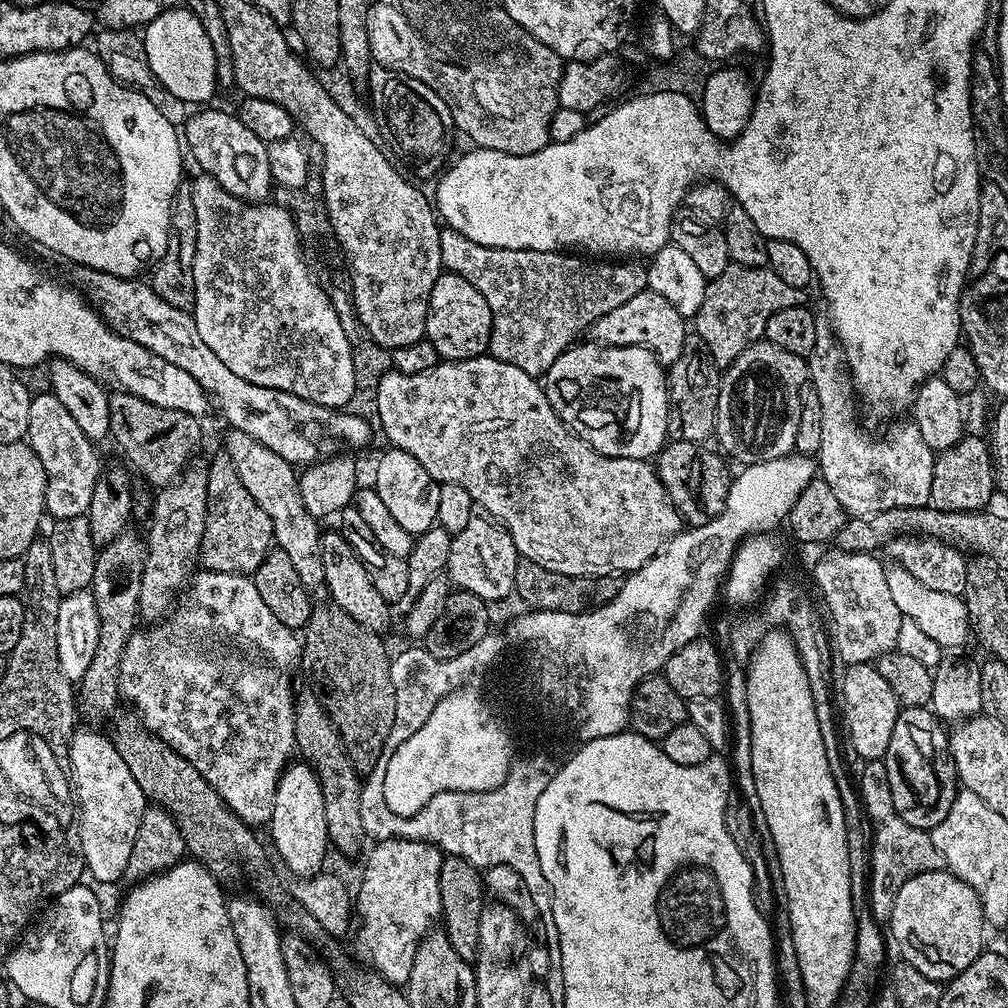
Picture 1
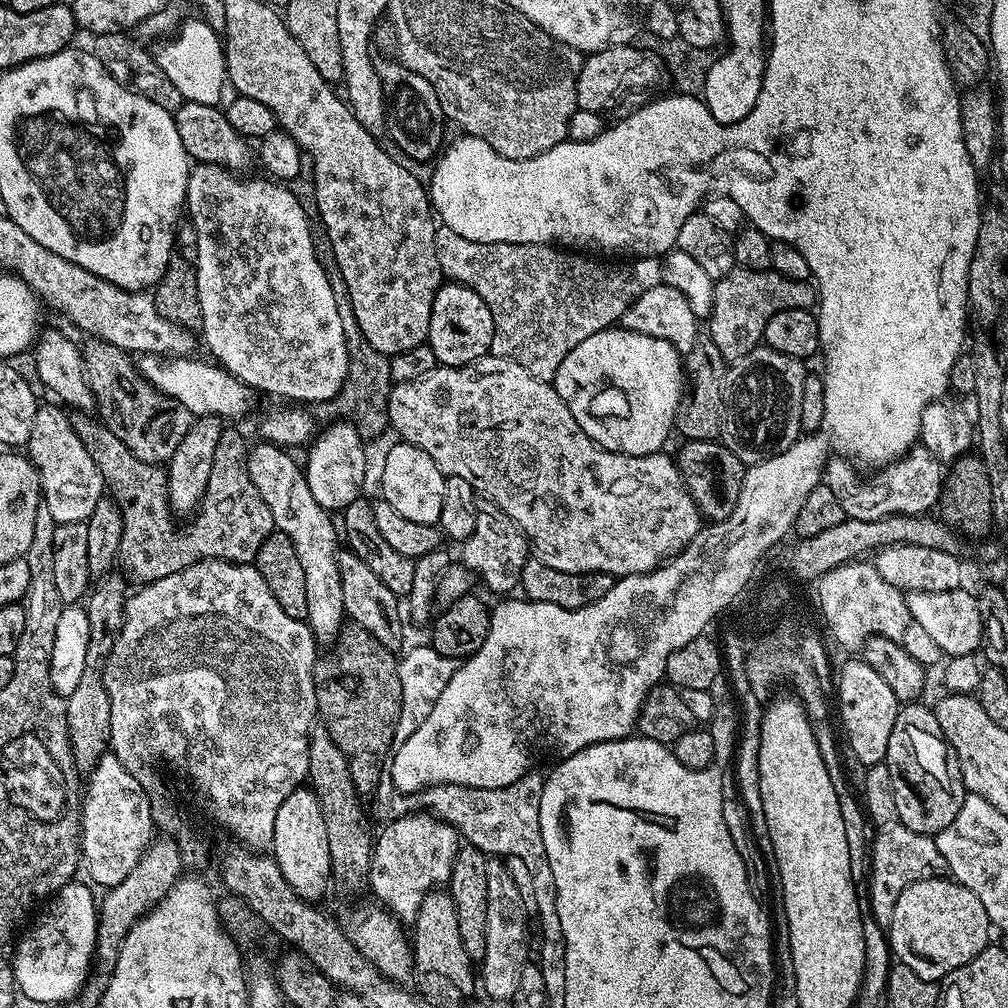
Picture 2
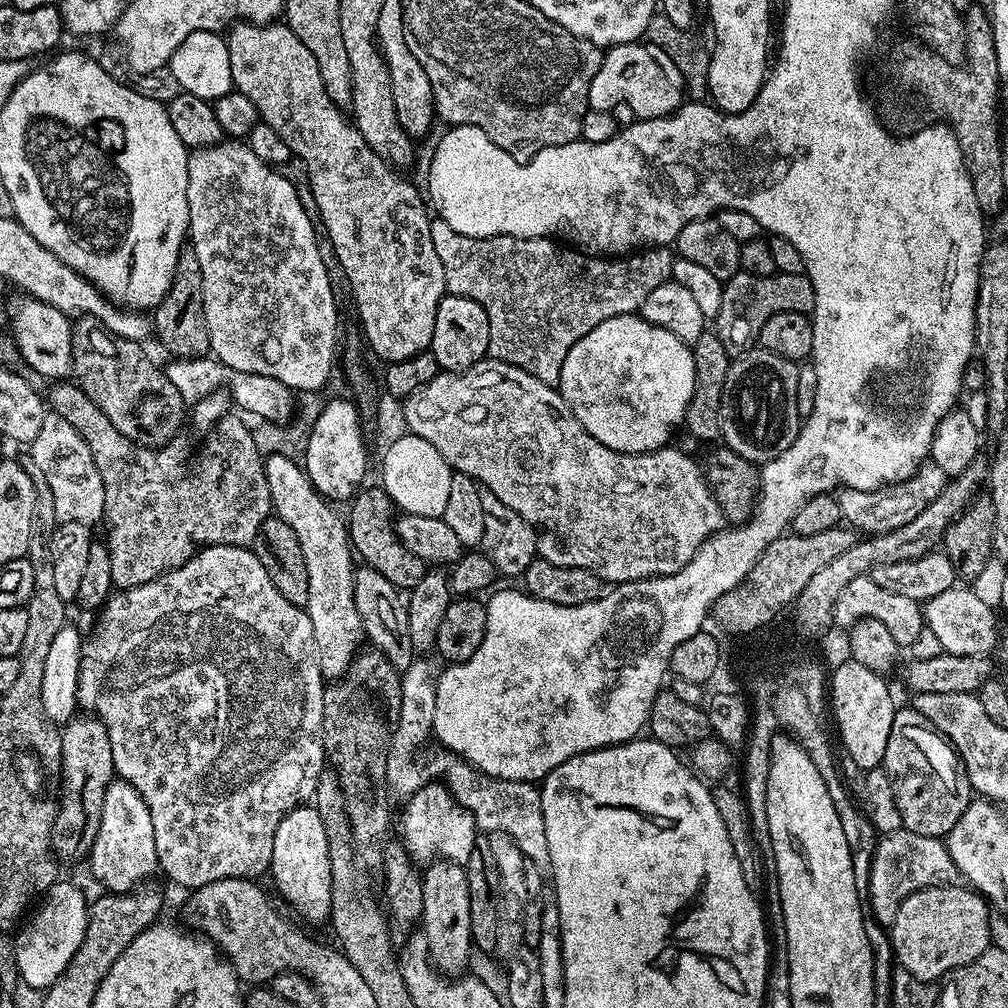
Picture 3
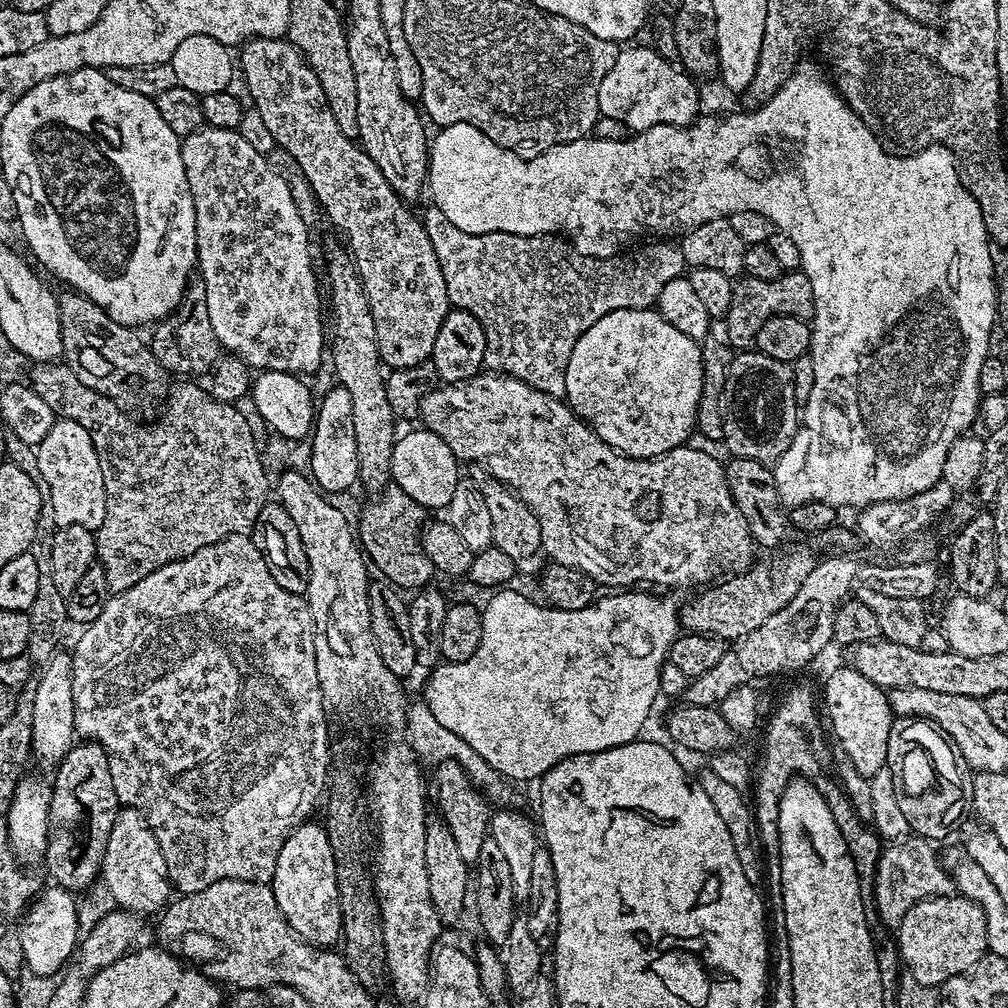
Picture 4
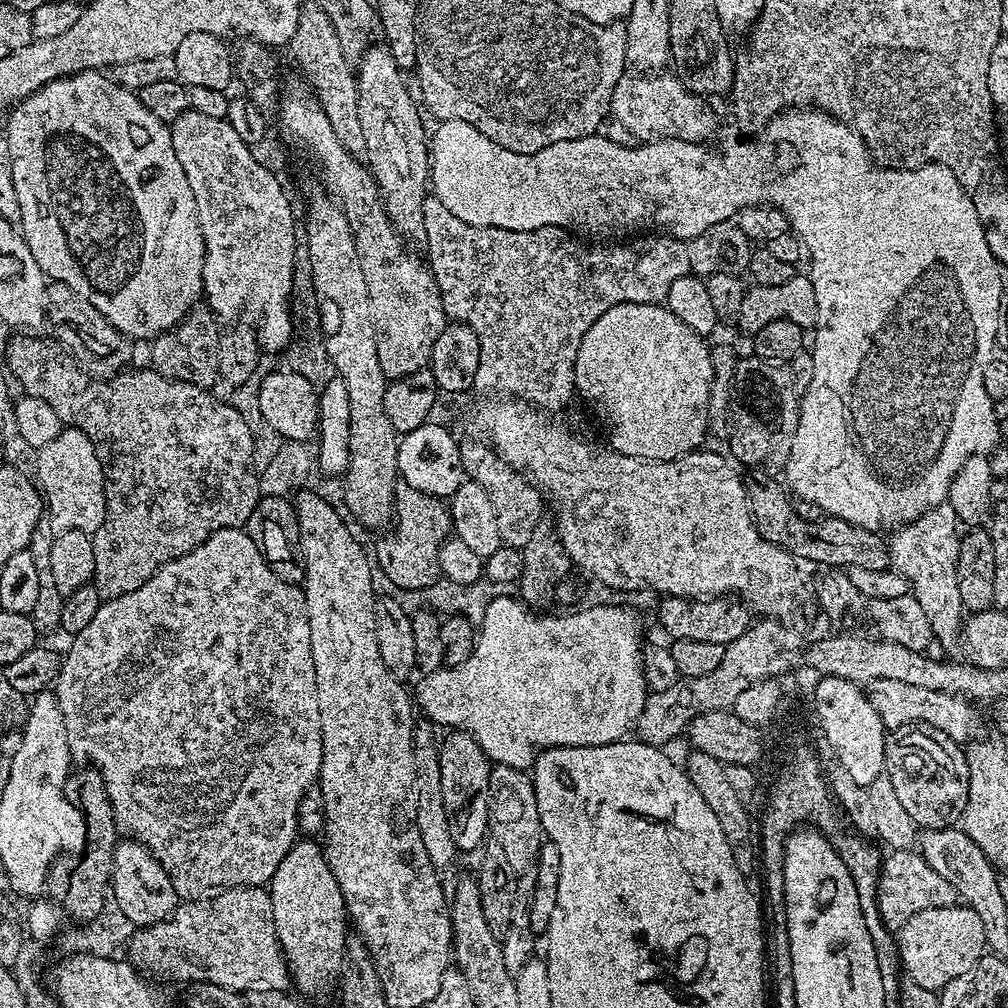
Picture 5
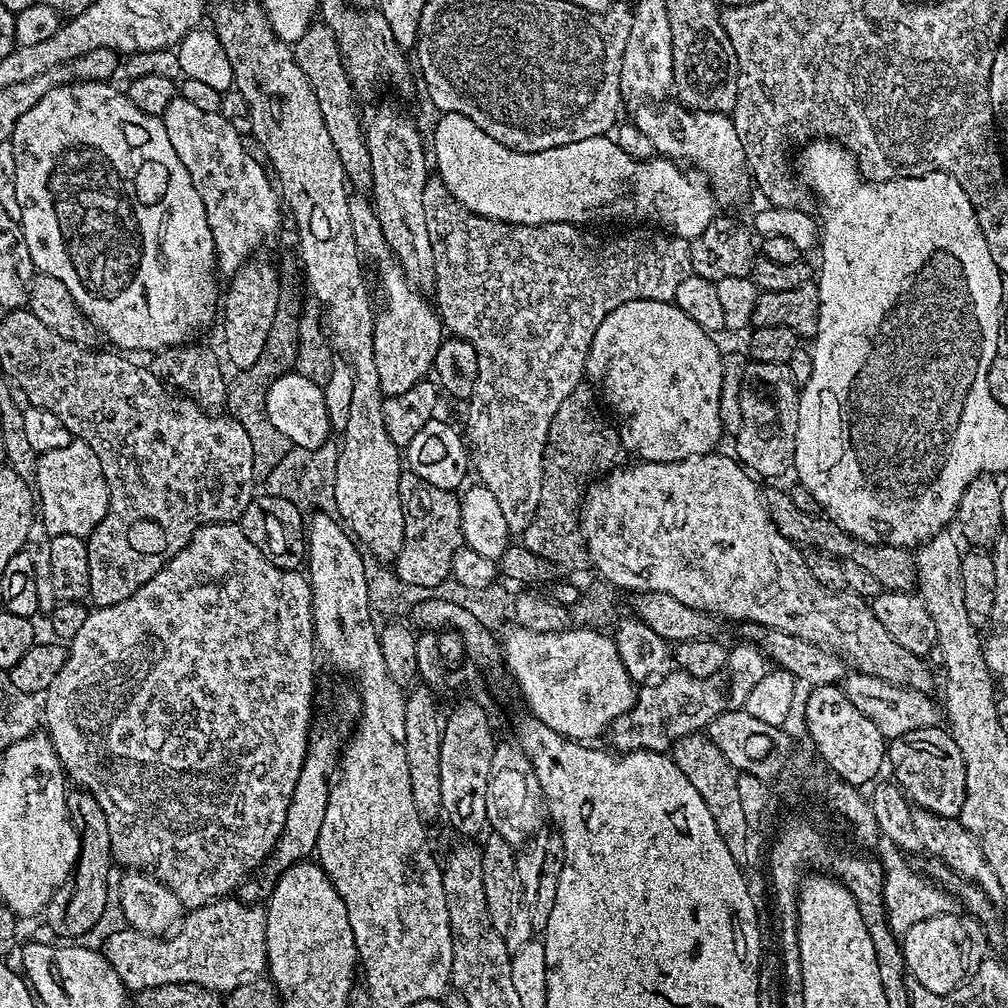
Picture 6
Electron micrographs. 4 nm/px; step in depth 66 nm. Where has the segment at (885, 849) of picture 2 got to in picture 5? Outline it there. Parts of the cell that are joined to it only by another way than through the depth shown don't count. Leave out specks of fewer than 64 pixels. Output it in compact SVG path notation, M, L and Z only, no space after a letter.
M897 848L883 857L880 865L880 877L876 887L878 898L878 914L882 914L882 922L893 934L898 934L914 914L922 914L922 910L934 910L942 906L954 906L958 897L954 886L936 873L926 862L926 858L918 850Z

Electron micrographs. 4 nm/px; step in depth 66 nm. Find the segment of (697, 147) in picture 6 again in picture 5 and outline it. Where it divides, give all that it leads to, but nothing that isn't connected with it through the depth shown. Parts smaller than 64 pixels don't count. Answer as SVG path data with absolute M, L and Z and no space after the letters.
M626 70L611 92L609 111L613 119L620 122L626 127L626 130L630 130L636 139L642 142L651 139L694 141L696 143L711 141L712 131L716 128L716 116L708 109L709 101L705 97L686 90L673 73L666 73L649 74Z

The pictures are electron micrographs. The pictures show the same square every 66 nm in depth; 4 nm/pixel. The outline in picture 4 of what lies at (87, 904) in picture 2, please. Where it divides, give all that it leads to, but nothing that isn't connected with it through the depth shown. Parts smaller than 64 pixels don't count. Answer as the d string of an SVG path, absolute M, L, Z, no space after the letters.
M48 886L28 904L18 927L24 963L34 974L55 976L72 959L82 932L76 900L77 897L66 889Z

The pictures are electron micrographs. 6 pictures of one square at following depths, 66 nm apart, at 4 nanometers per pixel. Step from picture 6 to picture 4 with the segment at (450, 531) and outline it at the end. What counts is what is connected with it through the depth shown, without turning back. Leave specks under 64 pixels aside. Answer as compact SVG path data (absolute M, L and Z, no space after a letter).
M389 482L383 492L379 493L364 509L360 512L360 528L358 524L358 543L371 567L381 572L379 574L388 584L395 586L397 589L412 588L411 590L420 590L425 586L433 583L434 569L430 558L424 553L421 544L421 529L426 524L426 509L414 502L406 490L402 490L398 485Z

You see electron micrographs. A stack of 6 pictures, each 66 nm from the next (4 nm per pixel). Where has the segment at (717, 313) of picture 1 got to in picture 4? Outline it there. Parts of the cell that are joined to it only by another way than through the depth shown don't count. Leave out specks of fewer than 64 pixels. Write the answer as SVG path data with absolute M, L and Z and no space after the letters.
M788 270L769 280L744 276L733 283L730 310L722 321L723 335L733 349L740 350L755 341L758 330L762 330L762 325L770 322L770 318L789 316L811 321L813 314L814 286L810 286L810 278L802 270Z

